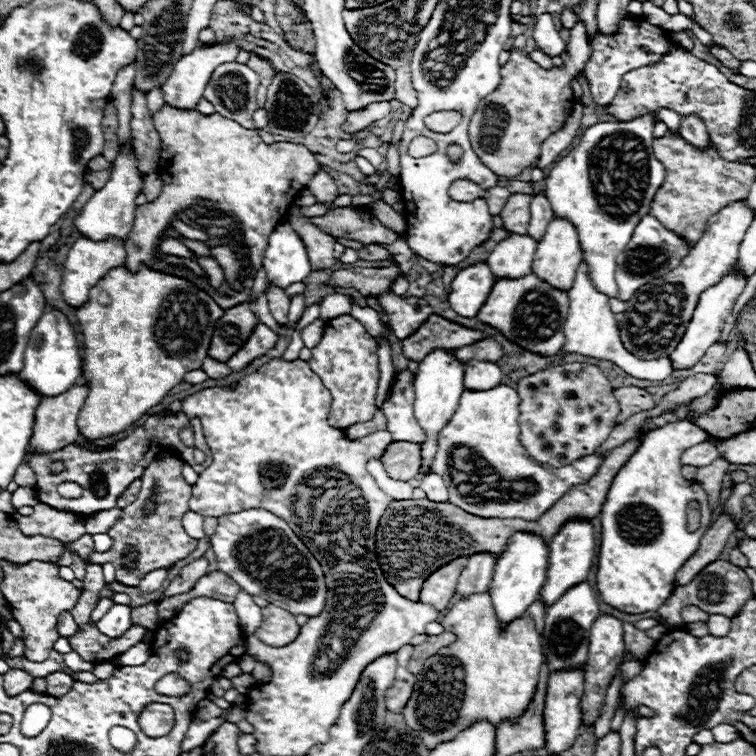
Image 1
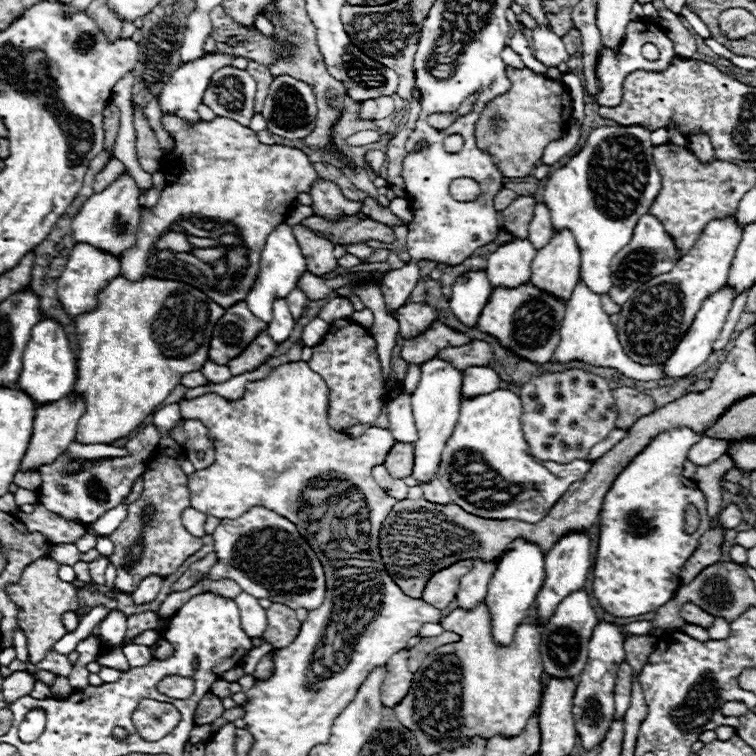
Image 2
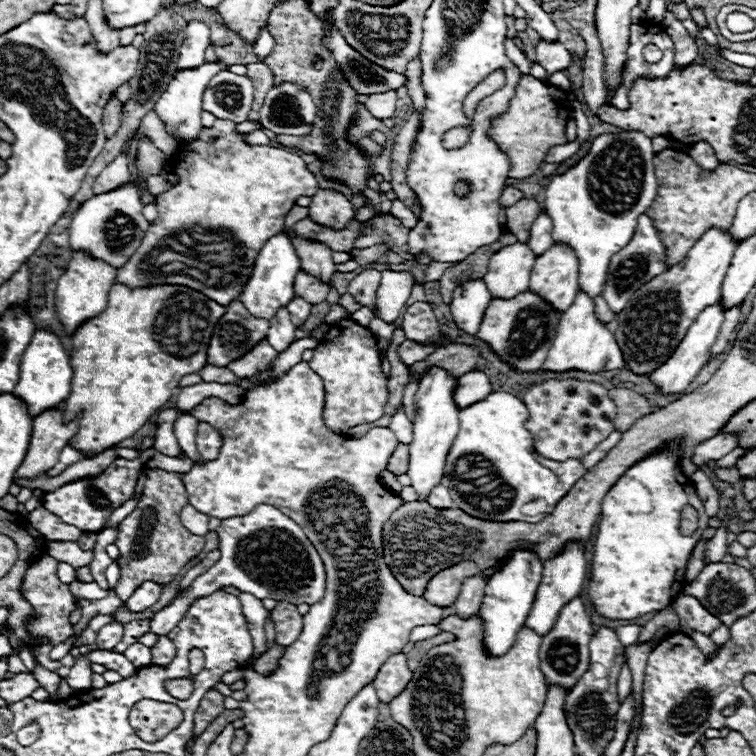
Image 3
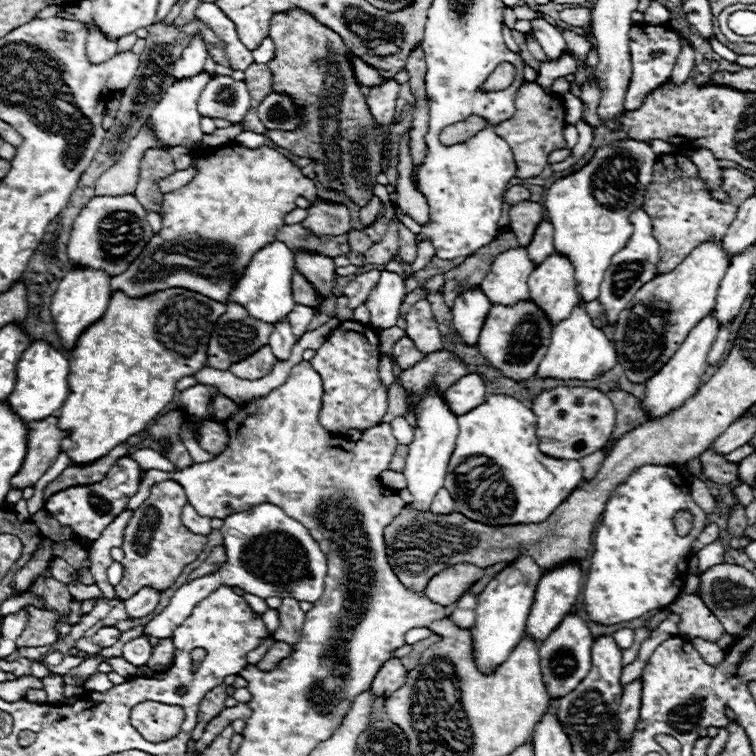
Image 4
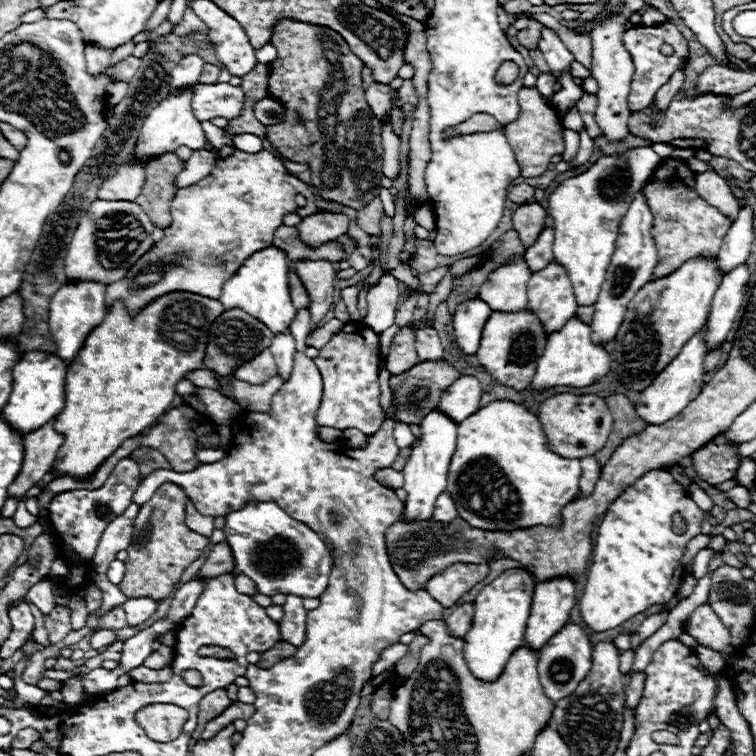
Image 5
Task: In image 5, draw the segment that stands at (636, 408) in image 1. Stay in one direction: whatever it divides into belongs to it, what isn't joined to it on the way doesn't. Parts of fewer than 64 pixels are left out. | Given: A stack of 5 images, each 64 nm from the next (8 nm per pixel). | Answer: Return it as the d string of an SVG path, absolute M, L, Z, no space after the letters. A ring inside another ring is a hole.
M612 394L606 398L610 410L612 410L612 416L614 416L614 428L612 428L612 434L606 442L606 446L596 454L598 462L600 462L600 468L608 462L608 458L612 456L612 452L616 450L616 446L632 436L632 434L638 434L640 430L644 430L646 422L636 414L636 408L634 404L630 402L628 396L624 394Z

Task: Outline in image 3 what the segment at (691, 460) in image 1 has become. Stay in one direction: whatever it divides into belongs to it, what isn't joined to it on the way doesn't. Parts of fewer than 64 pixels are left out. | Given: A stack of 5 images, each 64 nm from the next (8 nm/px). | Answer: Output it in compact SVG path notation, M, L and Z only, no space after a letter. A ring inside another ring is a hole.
M718 434L718 436L708 438L708 440L704 440L702 444L696 446L692 462L696 466L704 466L704 464L708 464L712 460L720 460L722 456L732 452L736 446L738 446L738 442L736 442L736 438L732 434Z

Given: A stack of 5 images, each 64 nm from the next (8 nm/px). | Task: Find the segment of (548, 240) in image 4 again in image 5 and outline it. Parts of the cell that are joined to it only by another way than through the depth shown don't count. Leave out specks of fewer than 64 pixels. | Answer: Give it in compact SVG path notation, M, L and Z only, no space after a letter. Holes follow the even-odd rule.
M544 228L538 234L538 240L530 248L526 248L524 258L526 258L526 262L528 262L528 266L530 266L532 272L542 270L554 258L554 254L552 254L552 242L554 242L554 230L552 228Z

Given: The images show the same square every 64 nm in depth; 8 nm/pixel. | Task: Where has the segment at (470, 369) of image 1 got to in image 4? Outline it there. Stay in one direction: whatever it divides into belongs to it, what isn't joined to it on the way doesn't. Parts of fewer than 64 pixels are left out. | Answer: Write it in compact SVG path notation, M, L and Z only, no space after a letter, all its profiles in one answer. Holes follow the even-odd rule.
M466 374L444 392L444 398L448 406L454 410L454 414L460 416L472 410L472 406L484 402L484 392L484 380L478 374Z

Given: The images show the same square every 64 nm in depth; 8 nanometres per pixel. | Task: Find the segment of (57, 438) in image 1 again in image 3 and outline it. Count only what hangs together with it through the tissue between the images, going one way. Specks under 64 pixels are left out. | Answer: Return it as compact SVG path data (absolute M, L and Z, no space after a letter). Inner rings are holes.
M56 406L34 418L28 454L20 464L16 478L36 478L58 462L62 448L68 444L78 428L78 424L64 422L62 412L62 406Z

